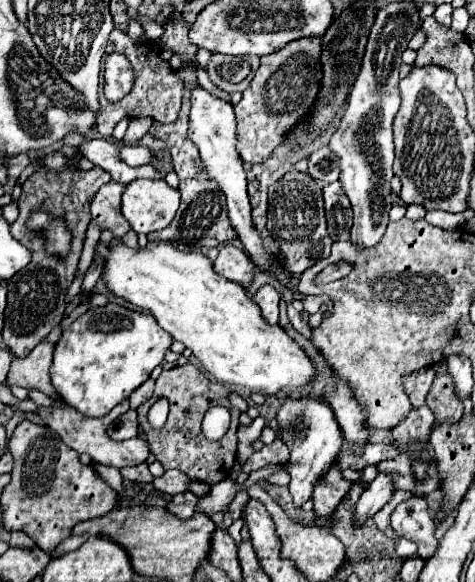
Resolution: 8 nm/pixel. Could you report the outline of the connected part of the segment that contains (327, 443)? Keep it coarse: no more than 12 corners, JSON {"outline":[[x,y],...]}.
{"outline":[[322,399],[278,409],[294,505],[312,497],[312,471],[336,465],[342,431]]}

